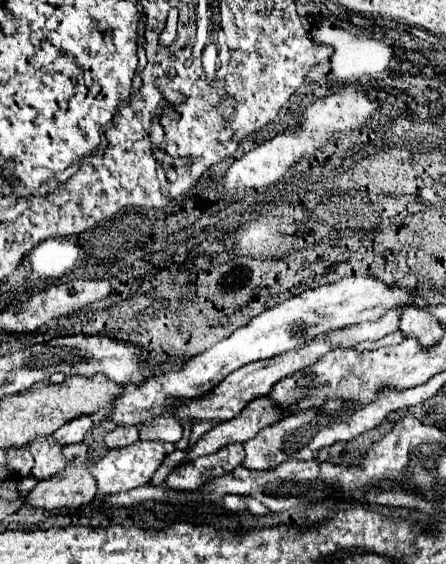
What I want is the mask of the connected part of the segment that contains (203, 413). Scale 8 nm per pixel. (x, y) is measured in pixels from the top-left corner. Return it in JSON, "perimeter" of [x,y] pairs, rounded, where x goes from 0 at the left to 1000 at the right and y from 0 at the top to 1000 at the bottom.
{"perimeter":[[[702,605],[693,615],[643,622],[635,629],[612,633],[612,637],[590,637],[590,640],[572,640],[563,647],[545,647],[540,654],[513,661],[513,668],[504,668],[504,676],[496,676],[496,683],[487,683],[473,697],[401,718],[392,725],[392,739],[401,746],[428,746],[428,743],[509,746],[509,743],[522,743],[522,739],[531,739],[531,732],[540,732],[540,725],[549,725],[549,718],[558,711],[599,700],[603,690],[612,690],[612,683],[621,676],[630,676],[635,668],[648,668],[675,654],[688,654],[693,647],[711,644],[711,637],[720,637],[720,629],[729,629],[733,622],[738,622],[738,612],[729,612],[729,605]]]}

